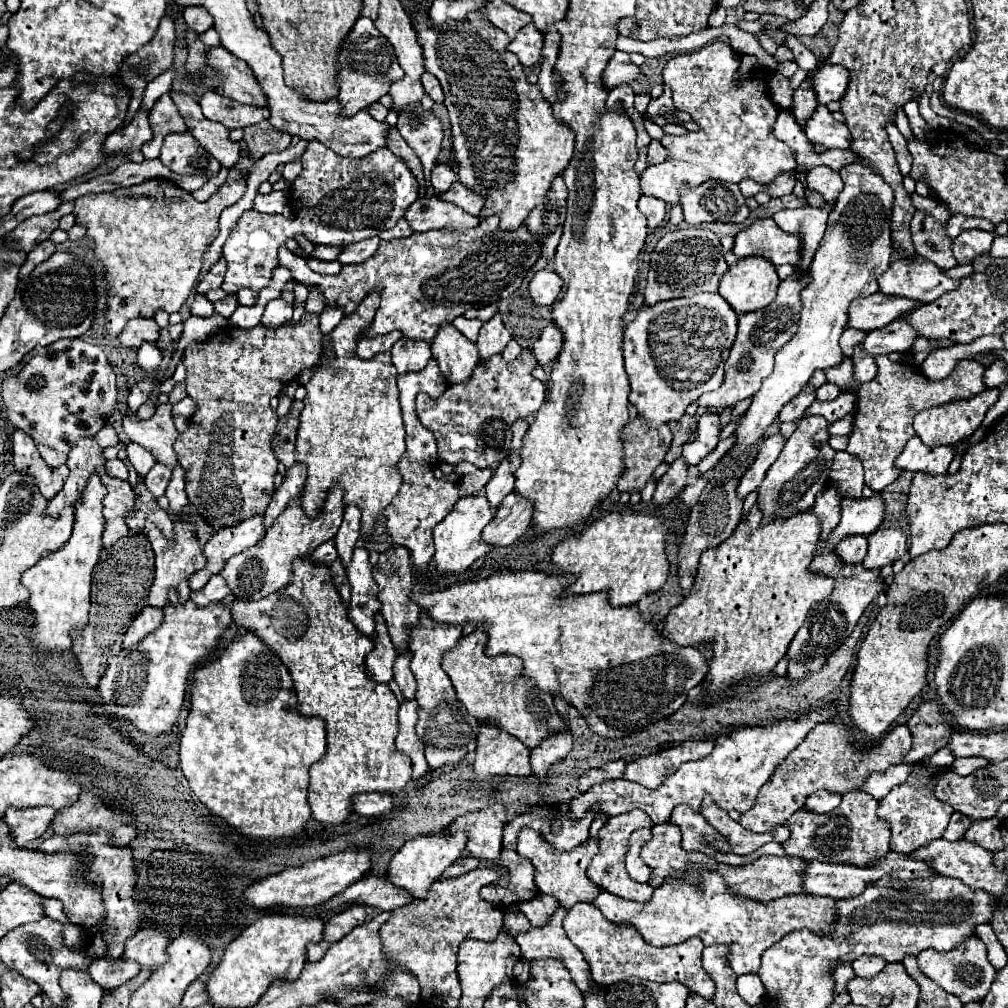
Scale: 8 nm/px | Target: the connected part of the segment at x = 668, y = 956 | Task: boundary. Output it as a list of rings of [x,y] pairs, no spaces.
[[[577,903],[567,911],[567,917],[563,921],[563,927],[567,931],[567,937],[579,947],[583,953],[585,961],[591,967],[593,981],[597,985],[611,985],[613,981],[621,981],[625,977],[641,977],[645,981],[655,981],[655,983],[669,983],[669,981],[679,981],[689,991],[711,999],[715,995],[715,983],[713,979],[705,973],[701,965],[701,953],[703,953],[703,941],[701,939],[689,939],[681,945],[675,947],[651,947],[645,943],[645,939],[629,925],[613,925],[609,923],[597,907],[591,903]]]

